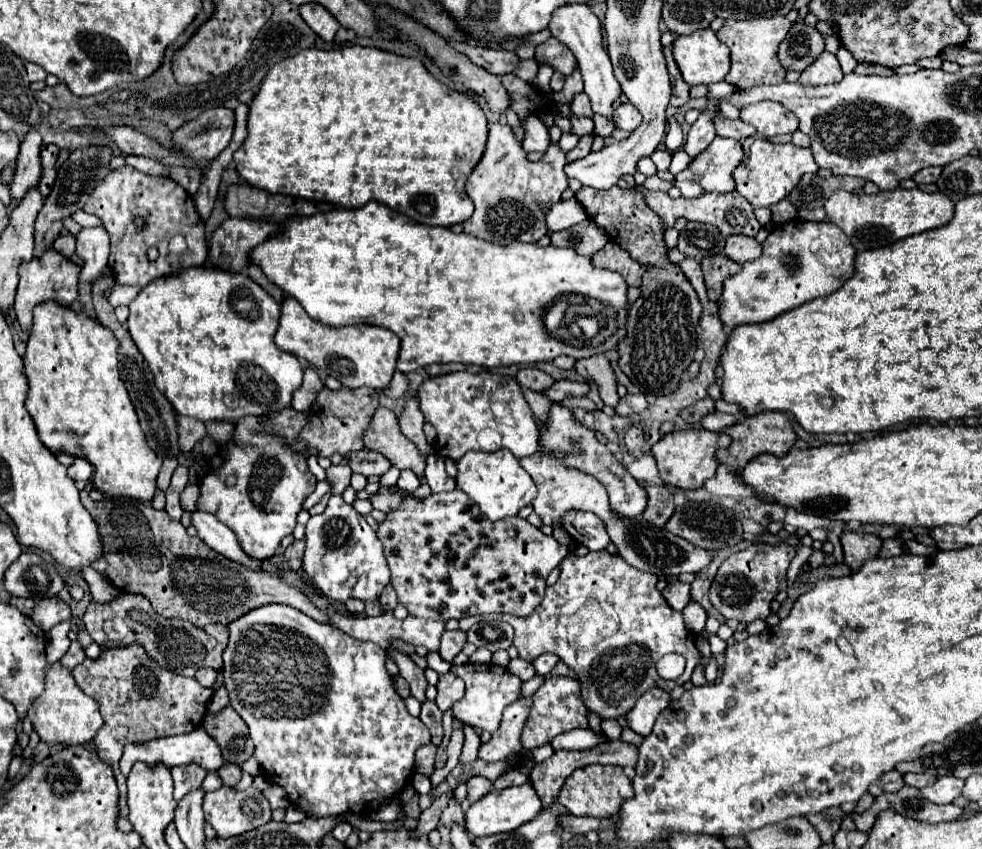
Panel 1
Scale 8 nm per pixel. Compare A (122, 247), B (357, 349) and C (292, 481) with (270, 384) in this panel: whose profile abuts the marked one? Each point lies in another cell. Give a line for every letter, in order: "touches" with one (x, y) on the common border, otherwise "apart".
A: touches (170, 274)
B: touches (274, 336)
C: touches (246, 416)

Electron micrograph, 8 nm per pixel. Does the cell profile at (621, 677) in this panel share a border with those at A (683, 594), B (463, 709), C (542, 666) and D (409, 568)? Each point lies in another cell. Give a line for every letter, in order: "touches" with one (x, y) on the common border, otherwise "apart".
A: touches (669, 604)
B: apart
C: touches (548, 653)
D: touches (526, 614)

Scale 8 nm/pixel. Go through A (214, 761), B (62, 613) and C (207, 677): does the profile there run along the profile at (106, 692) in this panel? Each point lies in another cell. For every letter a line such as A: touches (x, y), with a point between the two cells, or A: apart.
A: touches (147, 741)
B: apart
C: touches (201, 684)

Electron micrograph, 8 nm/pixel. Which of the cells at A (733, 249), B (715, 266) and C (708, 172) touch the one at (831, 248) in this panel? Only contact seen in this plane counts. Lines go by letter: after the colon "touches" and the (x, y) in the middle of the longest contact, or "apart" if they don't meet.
A: touches (755, 258)
B: touches (725, 279)
C: apart

